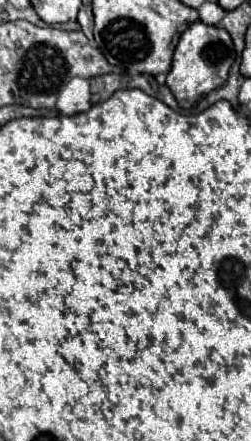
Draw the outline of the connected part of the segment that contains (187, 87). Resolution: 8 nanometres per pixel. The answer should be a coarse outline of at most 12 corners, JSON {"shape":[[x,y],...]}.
{"shape":[[195,22],[167,74],[181,108],[225,84],[229,32]]}

